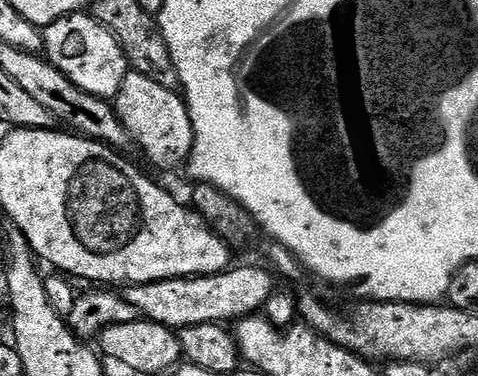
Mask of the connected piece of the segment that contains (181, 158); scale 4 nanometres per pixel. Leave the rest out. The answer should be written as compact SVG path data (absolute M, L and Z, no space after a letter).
M129 70L114 100L116 116L122 121L129 140L140 146L140 151L156 167L172 171L179 163L187 164L194 145L194 129L188 105L173 88L158 85L142 73Z

